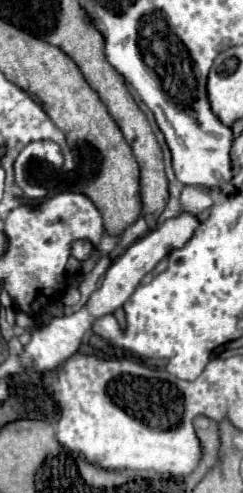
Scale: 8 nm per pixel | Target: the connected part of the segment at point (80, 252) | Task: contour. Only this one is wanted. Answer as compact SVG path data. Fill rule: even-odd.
M76 241L76 243L72 243L72 257L76 257L78 261L86 261L92 251L94 251L94 245L90 241Z

